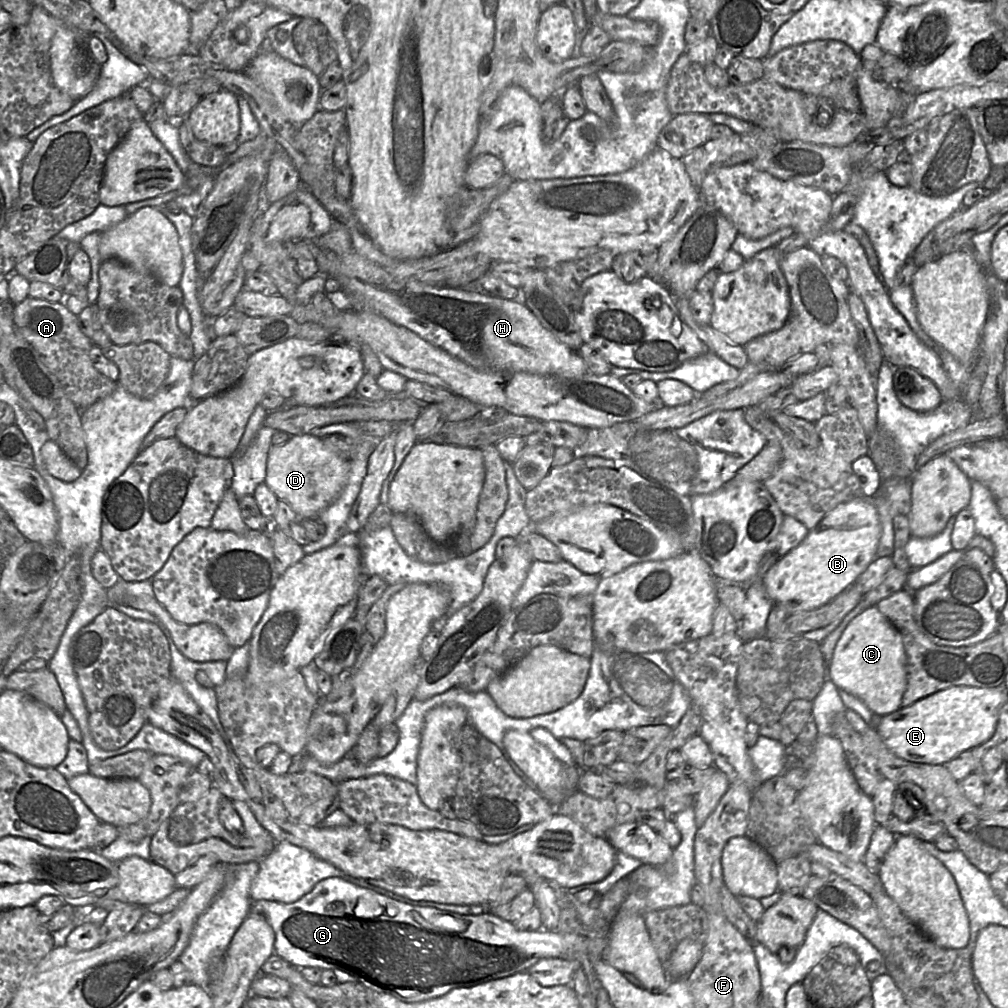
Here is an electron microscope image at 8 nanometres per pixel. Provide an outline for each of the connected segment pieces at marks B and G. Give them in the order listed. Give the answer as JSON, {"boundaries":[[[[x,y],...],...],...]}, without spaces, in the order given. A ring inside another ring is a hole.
{"boundaries":[[[[863,496],[841,503],[830,510],[805,539],[762,575],[766,593],[773,603],[786,608],[789,615],[797,612],[812,611],[821,607],[848,588],[876,559],[881,536],[881,524],[875,500]]],[[[330,877],[291,903],[251,901],[250,912],[262,915],[275,933],[274,954],[302,969],[338,968],[371,982],[376,979],[381,991],[407,1003],[423,1002],[442,997],[453,989],[472,987],[526,971],[543,958],[571,959],[588,956],[592,964],[604,957],[608,933],[562,933],[561,931],[521,931],[512,923],[490,913],[460,915],[432,907],[402,903],[372,890]]]]}

